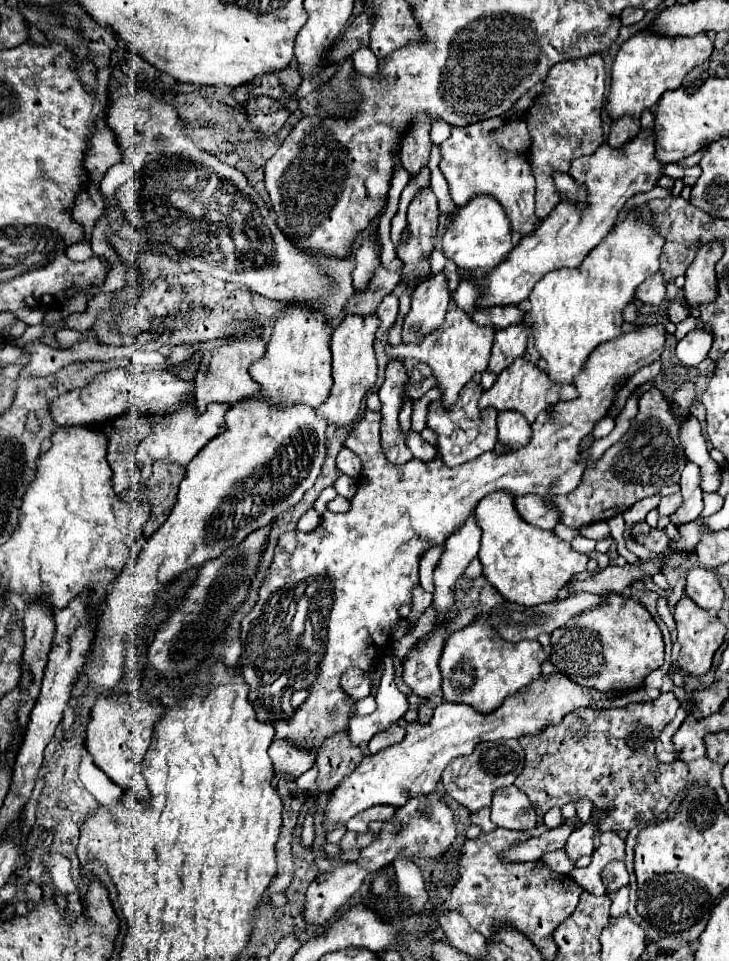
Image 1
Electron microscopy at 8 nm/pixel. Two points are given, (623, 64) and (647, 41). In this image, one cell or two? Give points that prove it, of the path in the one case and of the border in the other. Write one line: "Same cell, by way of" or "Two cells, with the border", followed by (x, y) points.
Same cell, by way of (637, 56)

